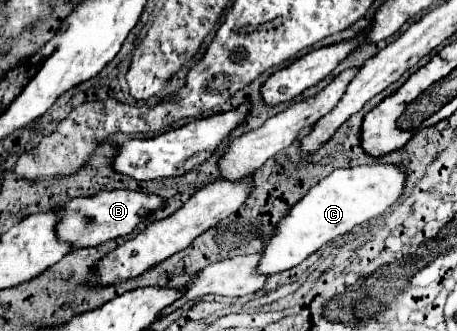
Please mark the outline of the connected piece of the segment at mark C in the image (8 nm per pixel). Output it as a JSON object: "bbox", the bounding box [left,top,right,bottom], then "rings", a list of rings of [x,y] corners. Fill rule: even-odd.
{"bbox":[259,163,407,275],"rings":[[[393,163],[335,169],[329,177],[311,187],[309,193],[291,207],[289,215],[277,223],[275,235],[263,247],[259,271],[265,275],[273,275],[291,269],[335,237],[341,237],[353,227],[383,215],[403,195],[405,181],[407,169]]]}

